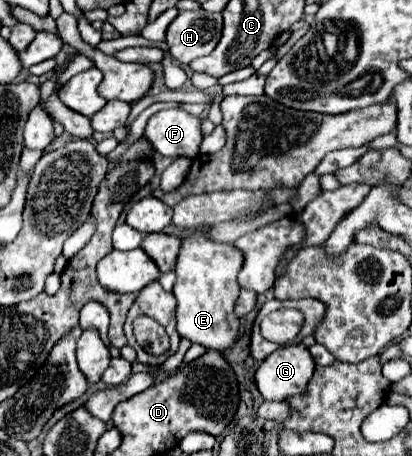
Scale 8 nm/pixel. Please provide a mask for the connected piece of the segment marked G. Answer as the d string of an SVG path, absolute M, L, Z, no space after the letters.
M303 344L281 346L255 370L255 384L265 400L285 400L305 392L315 362Z

